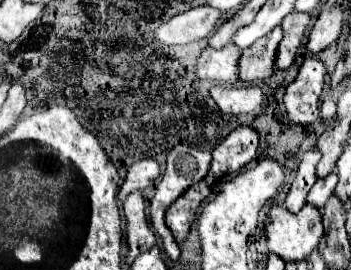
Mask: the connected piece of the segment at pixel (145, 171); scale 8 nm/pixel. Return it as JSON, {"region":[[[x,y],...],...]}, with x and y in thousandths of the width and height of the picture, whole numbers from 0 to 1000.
{"region":[[[416,585],[416,593],[399,593],[399,600],[382,600],[365,637],[359,637],[359,659],[336,704],[336,741],[353,748],[359,726],[382,704],[416,704],[427,696],[444,659],[456,652],[456,615],[444,593],[433,585]]]}

